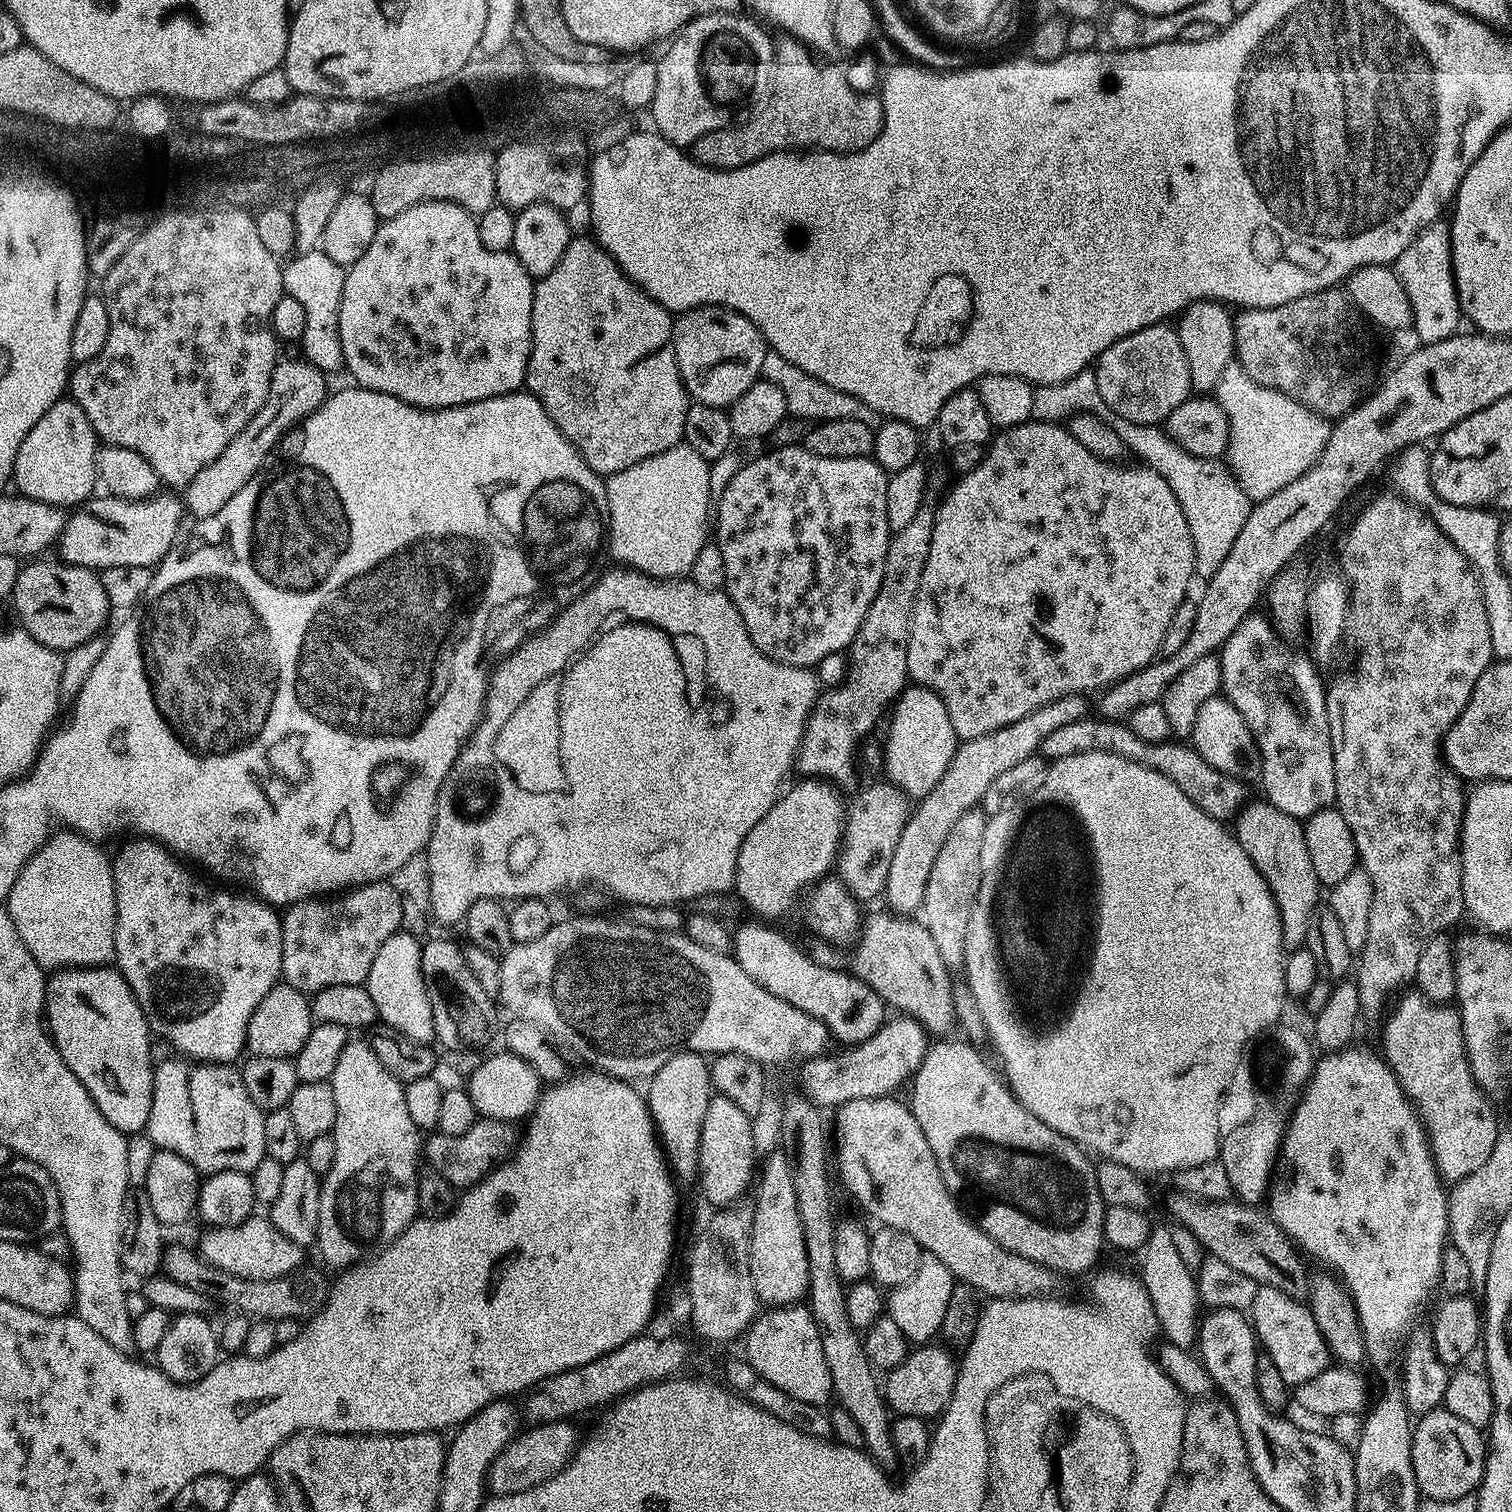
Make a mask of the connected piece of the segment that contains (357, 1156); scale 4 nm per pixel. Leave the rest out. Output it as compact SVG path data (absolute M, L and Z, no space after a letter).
M349 1039L347 1046L342 1050L342 1055L338 1058L338 1066L334 1066L334 1074L330 1081L334 1090L334 1126L330 1135L334 1138L334 1162L330 1162L330 1170L323 1173L320 1182L320 1197L318 1198L318 1230L316 1231L315 1251L320 1251L320 1256L335 1270L350 1268L354 1264L359 1264L369 1254L375 1253L377 1249L385 1244L389 1244L394 1238L401 1236L408 1229L409 1224L417 1219L420 1199L416 1193L416 1174L422 1164L422 1132L414 1126L410 1119L410 1113L406 1107L406 1094L404 1084L382 1062L378 1062L378 1054L374 1054L371 1043L367 1039Z

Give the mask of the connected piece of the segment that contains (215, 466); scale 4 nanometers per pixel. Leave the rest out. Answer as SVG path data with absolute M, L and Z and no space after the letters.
M304 358L281 359L272 375L270 394L266 394L262 410L258 410L242 434L238 434L234 442L230 442L230 446L226 446L226 450L222 450L222 454L210 462L210 466L202 466L202 470L190 478L188 487L183 489L182 499L187 515L196 516L197 521L202 521L218 514L218 510L222 510L222 506L226 506L226 502L230 502L230 498L234 498L234 494L238 494L238 490L242 490L242 486L246 486L254 474L258 474L278 441L301 420L305 420L318 405L324 403L330 392L324 380L327 380L325 373Z

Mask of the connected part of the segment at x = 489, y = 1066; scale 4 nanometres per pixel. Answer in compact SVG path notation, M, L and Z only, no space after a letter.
M499 1050L493 1056L485 1055L478 1070L467 1077L466 1087L474 1110L485 1120L502 1120L505 1122L523 1121L535 1108L540 1099L542 1081L535 1070L522 1058L507 1050Z

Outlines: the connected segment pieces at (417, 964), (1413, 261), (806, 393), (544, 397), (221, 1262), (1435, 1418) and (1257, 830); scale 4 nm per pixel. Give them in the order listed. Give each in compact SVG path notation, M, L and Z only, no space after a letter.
M401 930L390 934L370 966L370 974L366 987L376 1007L377 1017L388 1024L398 1034L406 1034L419 1044L431 1045L436 1040L434 1030L434 1014L430 1010L430 998L426 994L426 982L422 978L422 947L421 941L416 941L413 933Z
M1438 219L1423 228L1414 242L1398 254L1394 271L1406 290L1406 298L1410 298L1411 331L1416 332L1420 344L1442 342L1461 331L1462 313L1452 273L1452 230L1447 219Z
M768 351L762 360L761 379L770 381L772 385L778 386L782 390L783 397L786 398L789 415L811 422L822 422L826 420L837 420L838 418L849 418L856 422L864 422L872 431L880 429L885 422L885 417L880 411L867 406L861 399L854 398L853 395L846 394L845 391L835 390L834 387L819 382L812 374L798 369L792 362L787 362L777 352Z
M573 238L568 241L562 258L558 258L558 266L550 270L550 274L539 277L535 281L532 293L532 349L528 359L527 391L531 392L546 410L546 414L562 430L562 434L582 454L586 466L605 478L613 476L616 472L634 466L634 462L642 462L654 454L662 454L662 450L670 450L670 446L681 443L684 439L686 426L686 410L690 403L687 390L678 370L678 362L672 345L673 313L663 308L654 298L650 298L622 269L616 265L616 259L604 248L596 243L595 239L579 240Z
M253 1214L240 1224L229 1228L207 1229L208 1233L198 1243L198 1251L205 1260L209 1260L214 1266L234 1274L238 1278L247 1280L269 1280L270 1278L282 1278L289 1276L297 1268L305 1263L305 1249L294 1243L282 1230L278 1230L272 1224L271 1219L264 1220L259 1214Z
M1443 1406L1415 1421L1412 1430L1412 1465L1416 1487L1421 1497L1432 1502L1457 1500L1471 1496L1479 1489L1484 1477L1486 1440L1481 1429L1462 1422Z
M1259 798L1245 803L1234 817L1236 841L1250 854L1254 866L1270 886L1270 894L1278 906L1278 918L1282 926L1282 942L1285 949L1295 950L1305 947L1306 930L1310 926L1310 914L1321 903L1322 885L1310 866L1310 850L1306 850L1304 825L1290 814L1282 814L1278 806Z

